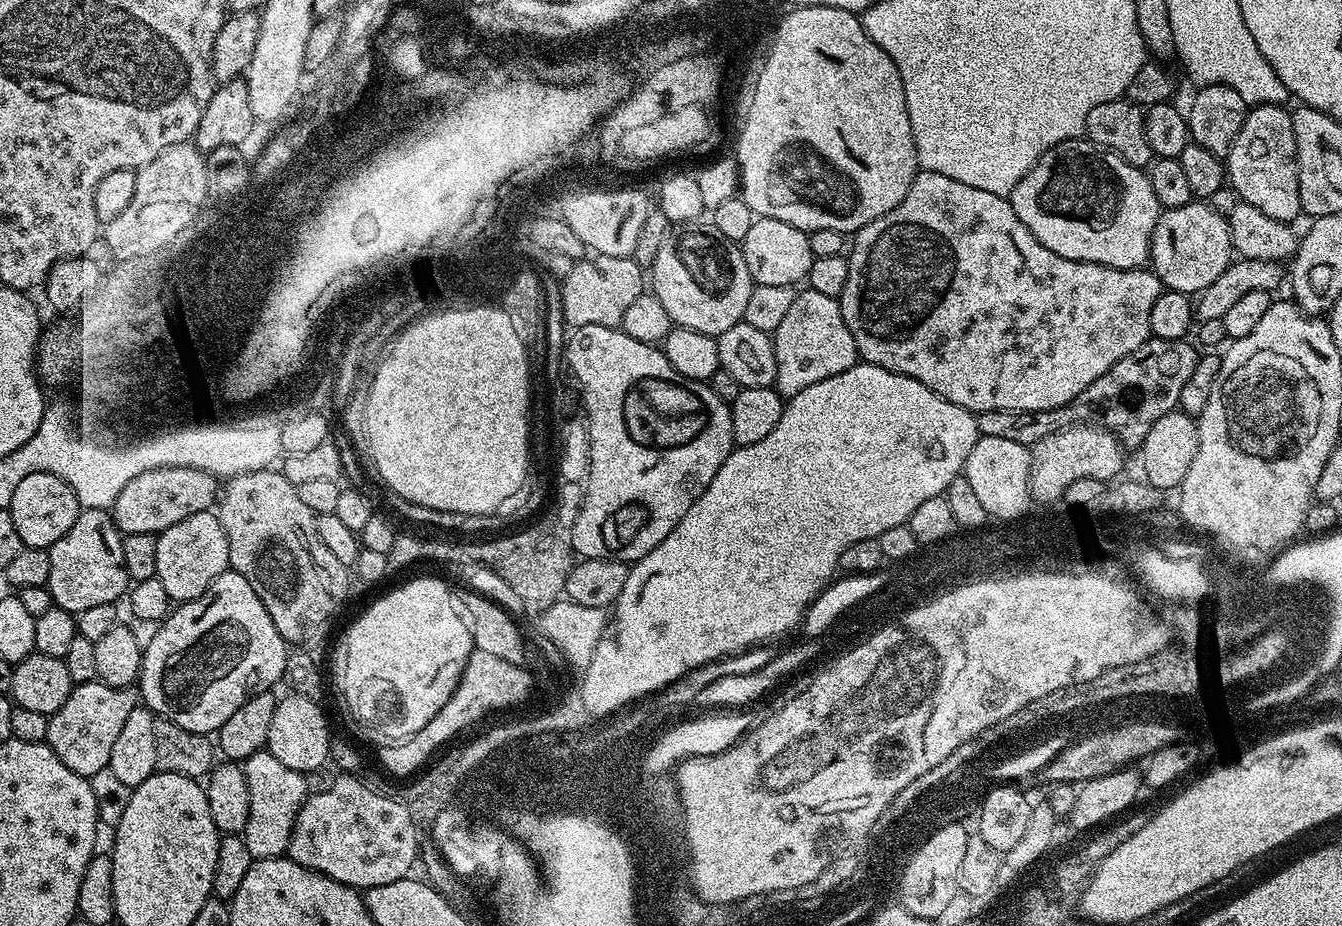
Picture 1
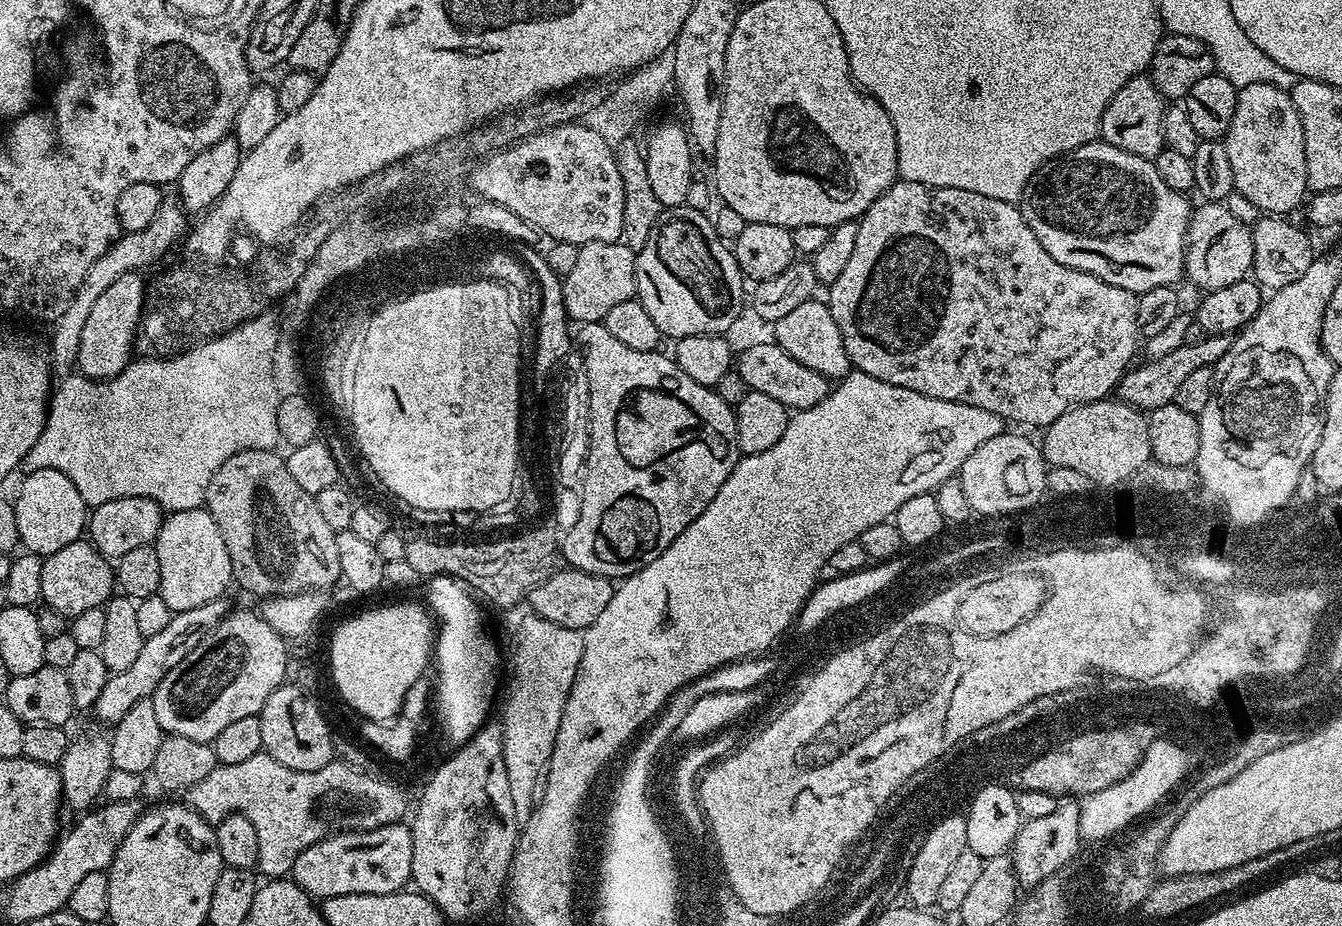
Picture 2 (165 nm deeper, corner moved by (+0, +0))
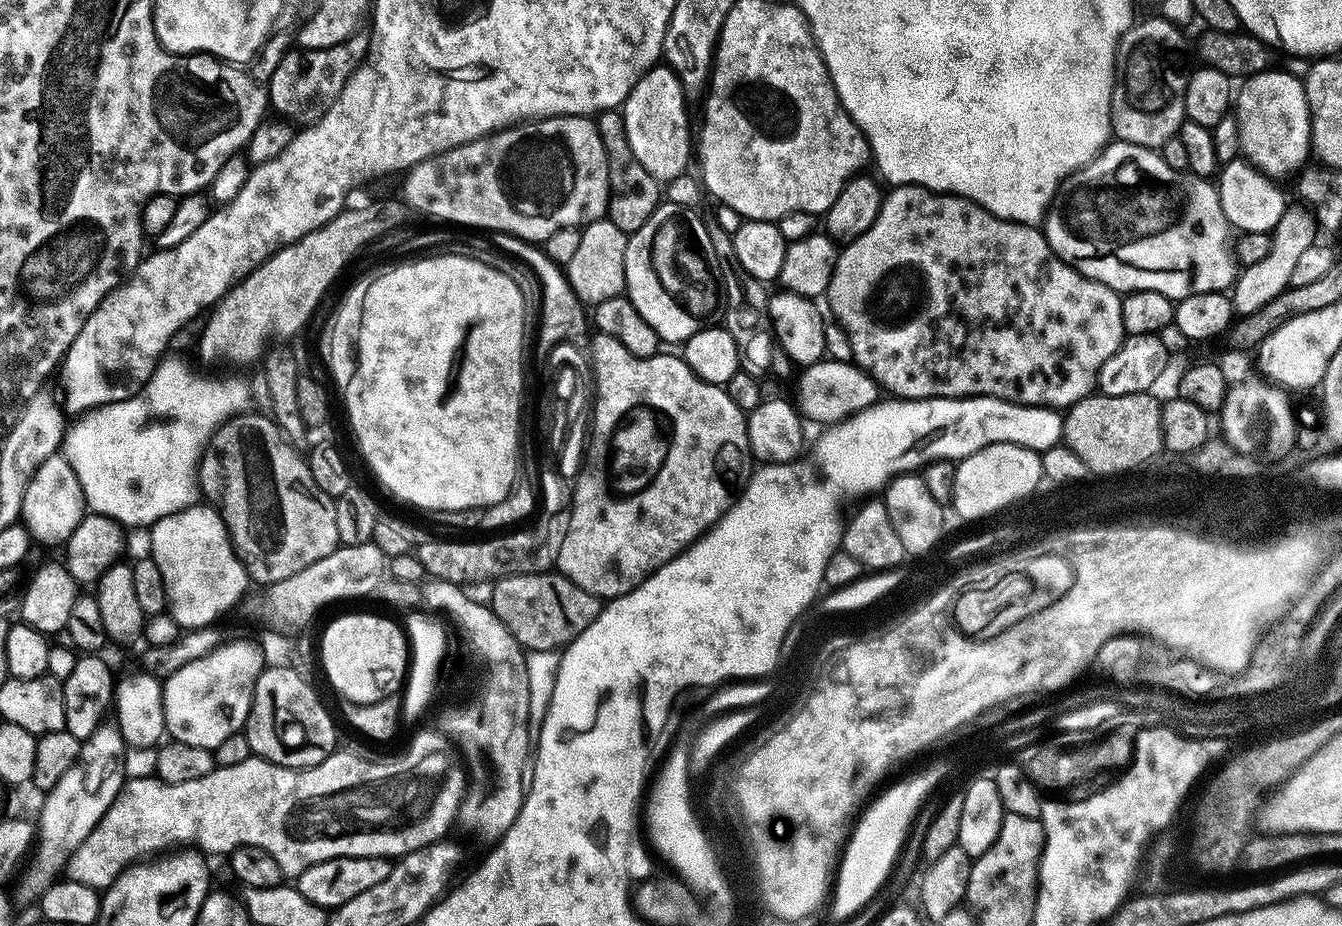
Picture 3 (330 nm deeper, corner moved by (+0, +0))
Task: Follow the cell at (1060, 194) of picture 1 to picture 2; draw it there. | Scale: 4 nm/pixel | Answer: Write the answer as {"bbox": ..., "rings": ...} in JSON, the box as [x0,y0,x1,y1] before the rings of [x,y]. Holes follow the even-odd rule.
{"bbox":[1018,142,1194,294],"rings":[[[1093,142],[1078,146],[1074,151],[1065,152],[1064,155],[1057,156],[1054,160],[1047,160],[1030,178],[1018,207],[1020,213],[1026,218],[1030,230],[1034,230],[1034,234],[1042,242],[1046,254],[1050,254],[1050,258],[1062,262],[1062,266],[1070,266],[1074,270],[1094,274],[1098,278],[1102,278],[1102,282],[1110,282],[1114,286],[1122,286],[1126,290],[1139,294],[1146,290],[1154,290],[1158,286],[1170,288],[1179,285],[1179,280],[1182,280],[1184,276],[1184,245],[1188,243],[1188,221],[1191,220],[1194,211],[1193,205],[1188,205],[1188,199],[1189,197],[1185,193],[1170,190],[1170,186],[1166,186],[1166,182],[1162,182],[1153,161],[1138,158],[1126,150],[1118,150],[1118,146]]]}

